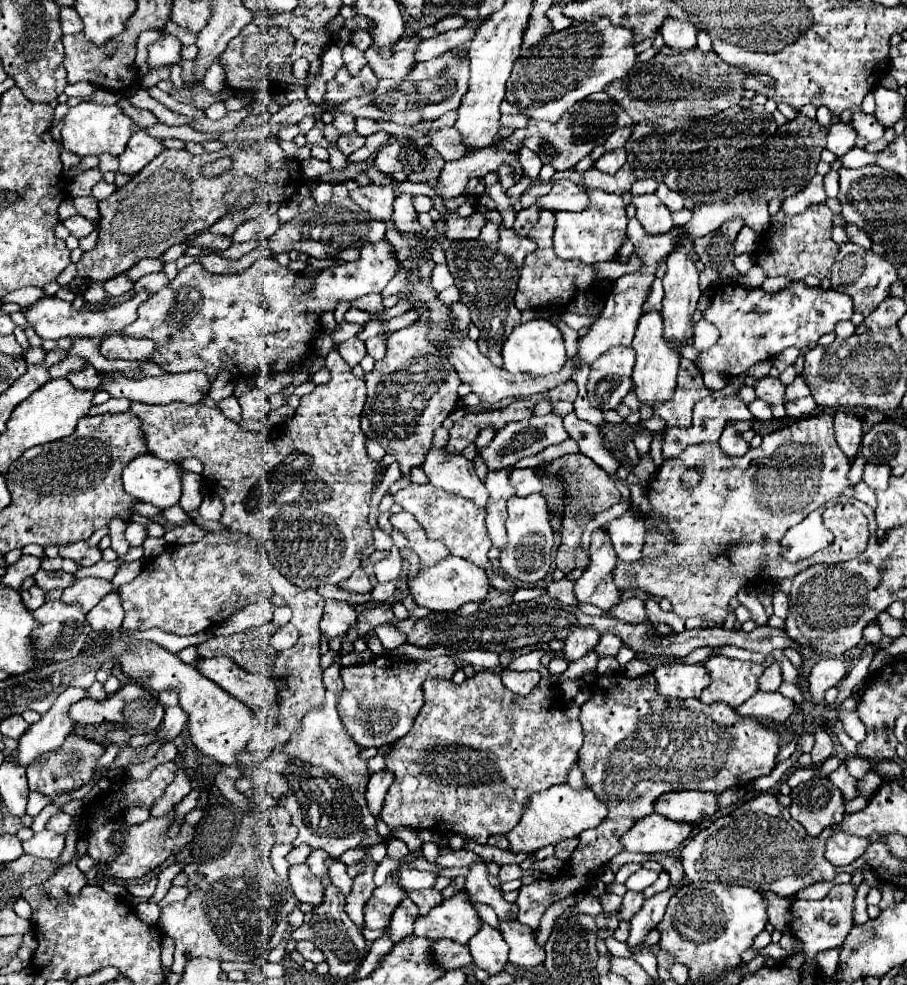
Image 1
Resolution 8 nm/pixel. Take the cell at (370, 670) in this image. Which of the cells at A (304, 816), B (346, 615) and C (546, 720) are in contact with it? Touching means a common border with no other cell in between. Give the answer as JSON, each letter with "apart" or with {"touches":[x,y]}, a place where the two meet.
{"A":{"touches":[339,714]},"B":"apart","C":{"touches":[422,705]}}

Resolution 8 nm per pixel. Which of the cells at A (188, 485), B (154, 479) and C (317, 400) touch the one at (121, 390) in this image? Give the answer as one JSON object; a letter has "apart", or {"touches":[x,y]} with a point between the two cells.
{"A":"apart","B":"apart","C":{"touches":[166,404]}}

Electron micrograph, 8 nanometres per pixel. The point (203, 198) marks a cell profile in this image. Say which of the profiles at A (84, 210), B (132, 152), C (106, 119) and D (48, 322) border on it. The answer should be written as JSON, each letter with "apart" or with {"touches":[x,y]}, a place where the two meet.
{"A":{"touches":[98,211]},"B":{"touches":[149,162]},"C":"apart","D":"apart"}

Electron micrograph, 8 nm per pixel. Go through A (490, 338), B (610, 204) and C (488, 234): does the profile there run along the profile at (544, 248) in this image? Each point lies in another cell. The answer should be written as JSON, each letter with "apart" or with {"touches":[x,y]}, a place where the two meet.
{"A":{"touches":[520,273]},"B":{"touches":[556,253]},"C":"apart"}

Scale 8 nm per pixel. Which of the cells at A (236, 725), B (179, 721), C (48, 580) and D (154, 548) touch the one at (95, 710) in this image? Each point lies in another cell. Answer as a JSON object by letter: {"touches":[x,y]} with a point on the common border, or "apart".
{"A":{"touches":[143,687]},"B":{"touches":[161,720]},"C":"apart","D":"apart"}

